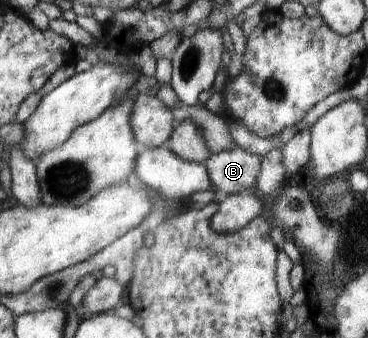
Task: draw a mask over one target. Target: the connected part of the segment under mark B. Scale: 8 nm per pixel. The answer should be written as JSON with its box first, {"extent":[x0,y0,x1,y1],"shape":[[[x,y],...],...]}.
{"extent":[204,146,262,198],"shape":[[[238,146],[211,154],[204,164],[212,184],[211,190],[220,198],[244,191],[251,192],[256,186],[262,159]]]}

